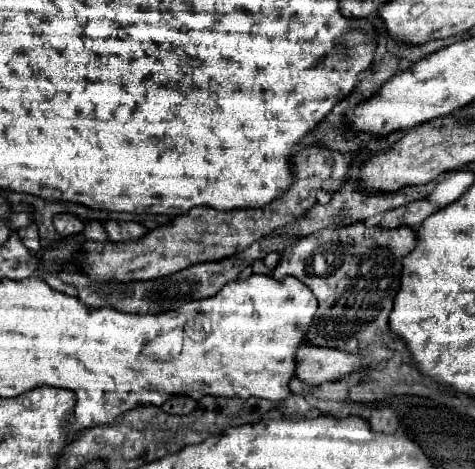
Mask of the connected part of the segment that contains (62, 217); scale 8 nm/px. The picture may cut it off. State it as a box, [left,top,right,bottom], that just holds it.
[53,214,83,236]

